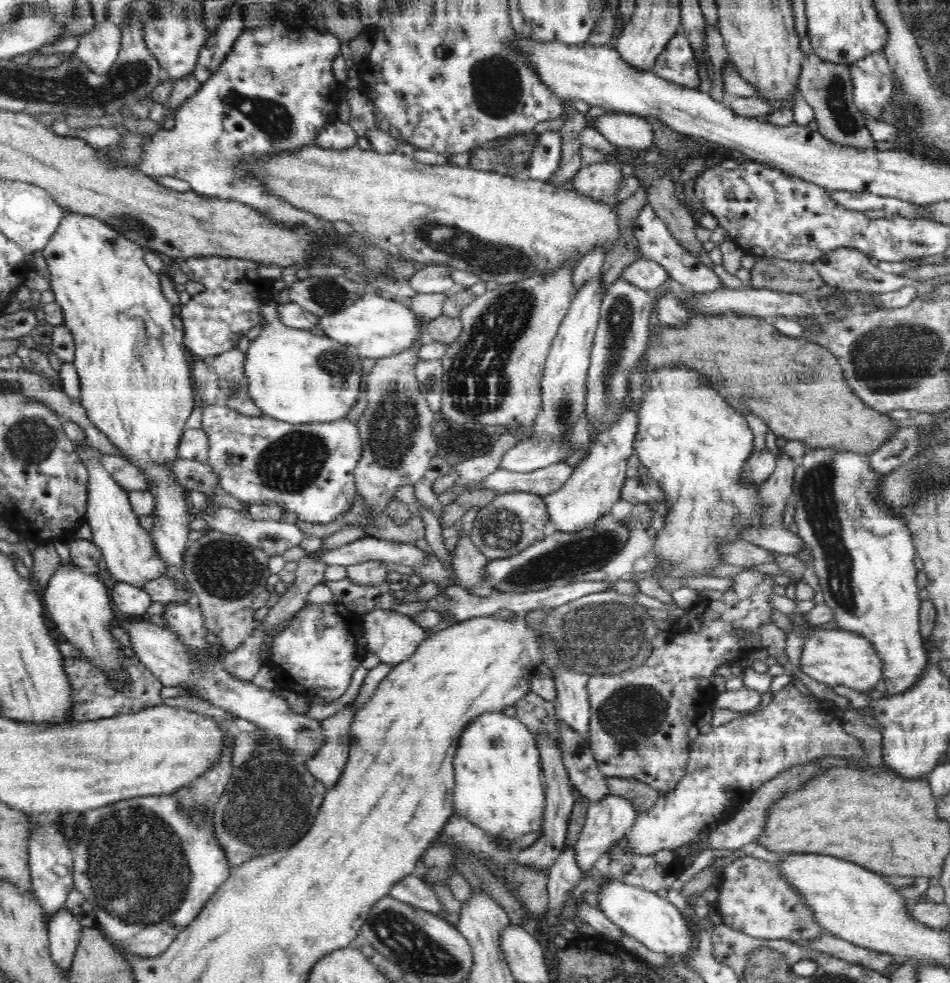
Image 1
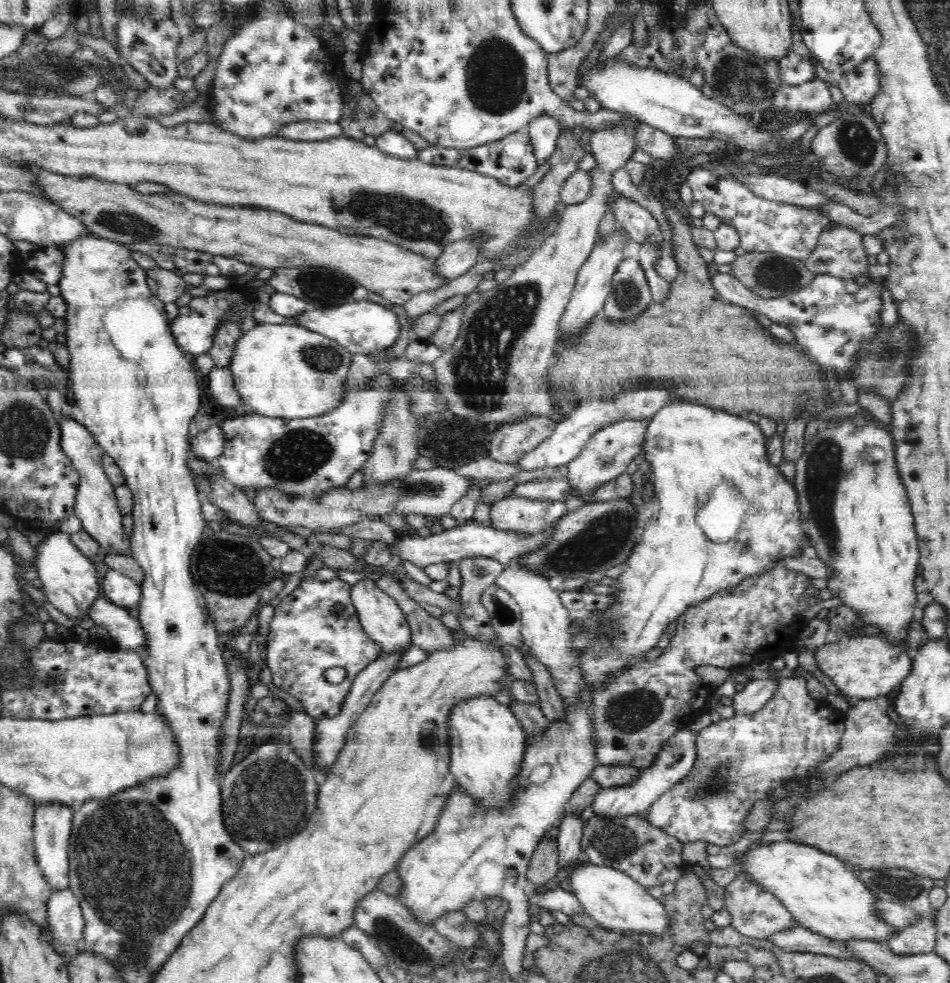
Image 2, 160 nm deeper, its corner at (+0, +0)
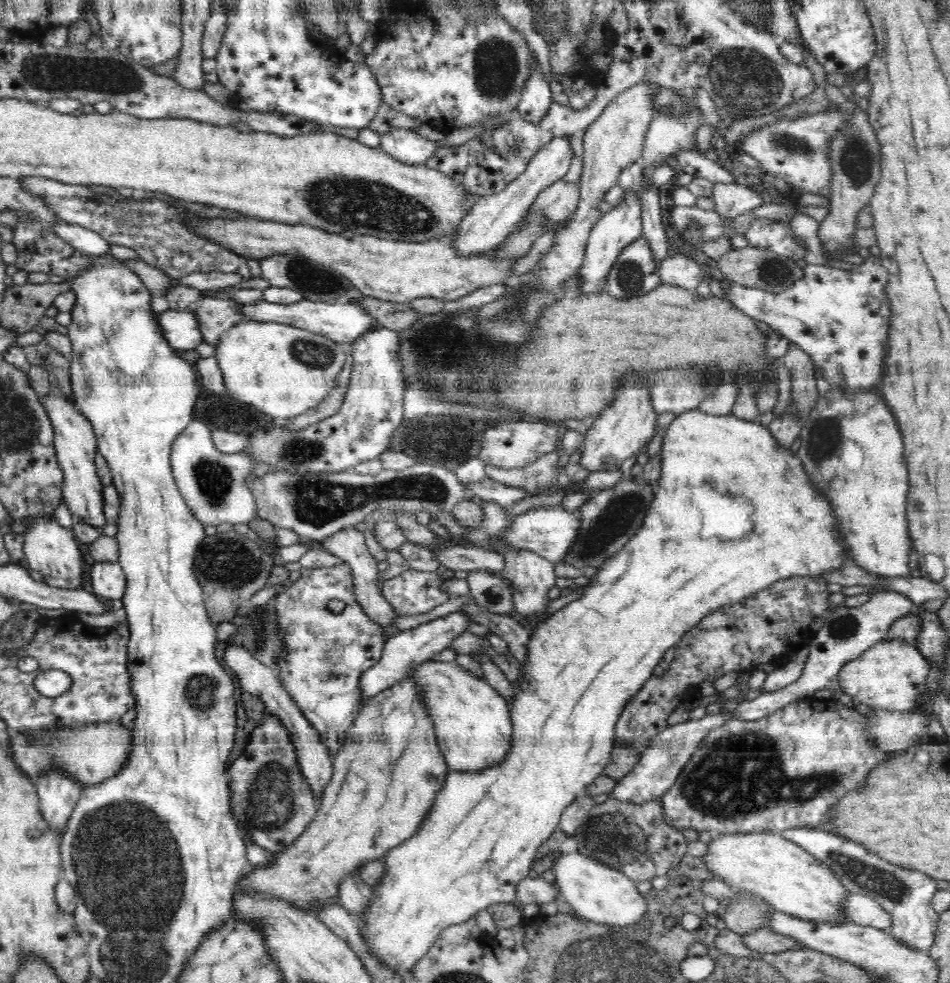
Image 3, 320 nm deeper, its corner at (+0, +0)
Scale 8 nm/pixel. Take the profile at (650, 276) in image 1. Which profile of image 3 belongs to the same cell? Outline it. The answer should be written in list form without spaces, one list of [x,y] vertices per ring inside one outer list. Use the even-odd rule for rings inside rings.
[[[679,252],[666,256],[659,264],[659,271],[663,288],[680,286],[686,290],[696,290],[704,280],[704,269]]]

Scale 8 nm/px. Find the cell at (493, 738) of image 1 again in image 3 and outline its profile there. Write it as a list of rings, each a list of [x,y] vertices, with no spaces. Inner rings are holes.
[[[424,661],[408,674],[418,676],[424,684],[425,703],[438,732],[438,746],[450,770],[458,772],[482,772],[504,760],[510,750],[512,725],[509,702],[485,679],[472,678],[450,662]]]

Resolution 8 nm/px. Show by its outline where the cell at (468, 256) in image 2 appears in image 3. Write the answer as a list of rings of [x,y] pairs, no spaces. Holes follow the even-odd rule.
[[[569,135],[554,137],[544,143],[544,146],[530,158],[526,170],[514,181],[510,181],[504,190],[498,194],[476,199],[473,210],[468,216],[464,216],[465,220],[461,222],[456,232],[454,251],[458,256],[485,253],[500,246],[510,234],[514,233],[514,226],[523,220],[540,192],[566,176],[574,156],[568,137]]]

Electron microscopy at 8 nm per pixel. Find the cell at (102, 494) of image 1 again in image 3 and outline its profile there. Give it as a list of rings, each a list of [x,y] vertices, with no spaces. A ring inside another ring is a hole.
[[[55,385],[48,396],[41,399],[54,429],[54,449],[57,461],[64,470],[63,493],[65,501],[73,516],[73,523],[86,523],[102,530],[107,524],[104,518],[104,503],[102,498],[103,483],[97,473],[95,457],[97,456],[97,441],[92,425],[73,402],[68,400]]]

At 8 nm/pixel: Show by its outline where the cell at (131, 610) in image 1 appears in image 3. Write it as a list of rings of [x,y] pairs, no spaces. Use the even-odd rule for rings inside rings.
[[[95,562],[90,568],[92,592],[103,600],[124,598],[128,582],[119,563]]]

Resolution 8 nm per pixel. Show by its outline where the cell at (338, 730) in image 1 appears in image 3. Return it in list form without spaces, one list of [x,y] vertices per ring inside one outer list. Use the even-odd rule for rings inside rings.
[[[462,611],[449,613],[446,616],[435,618],[427,623],[422,623],[414,628],[398,632],[394,637],[387,639],[380,661],[374,667],[364,671],[360,680],[360,702],[362,705],[376,694],[394,686],[408,678],[412,670],[416,670],[424,661],[432,659],[436,654],[451,649],[452,642],[460,634],[468,632],[468,626],[473,620]]]

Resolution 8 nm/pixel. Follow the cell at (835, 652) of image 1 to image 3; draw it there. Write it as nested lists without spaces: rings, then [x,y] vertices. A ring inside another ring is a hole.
[[[885,639],[880,643],[875,643],[875,646],[868,648],[862,655],[848,660],[839,671],[838,679],[843,691],[853,696],[856,703],[866,705],[871,710],[875,709],[876,711],[886,710],[889,712],[908,713],[912,708],[915,708],[919,692],[924,687],[924,680],[926,680],[927,676],[927,662],[915,646],[899,639]]]

